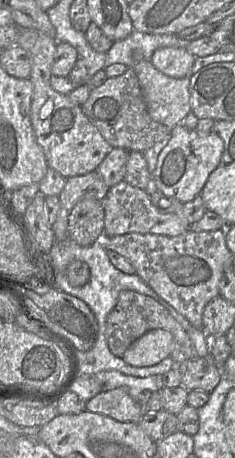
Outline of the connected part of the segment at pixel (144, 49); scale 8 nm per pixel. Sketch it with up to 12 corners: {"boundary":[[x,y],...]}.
{"boundary":[[134,30],[115,41],[105,66],[133,68],[151,60],[163,47],[184,47],[190,41],[168,34]]}

